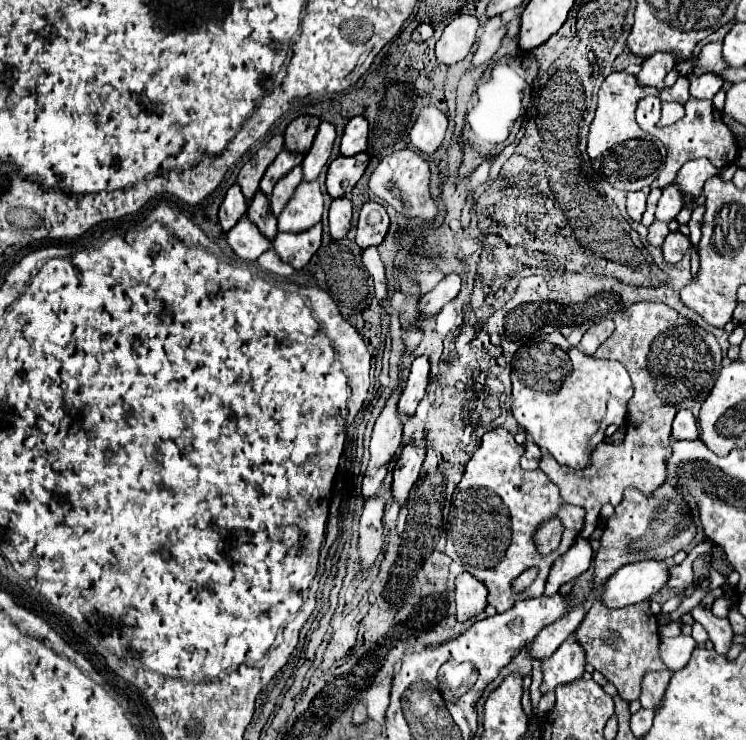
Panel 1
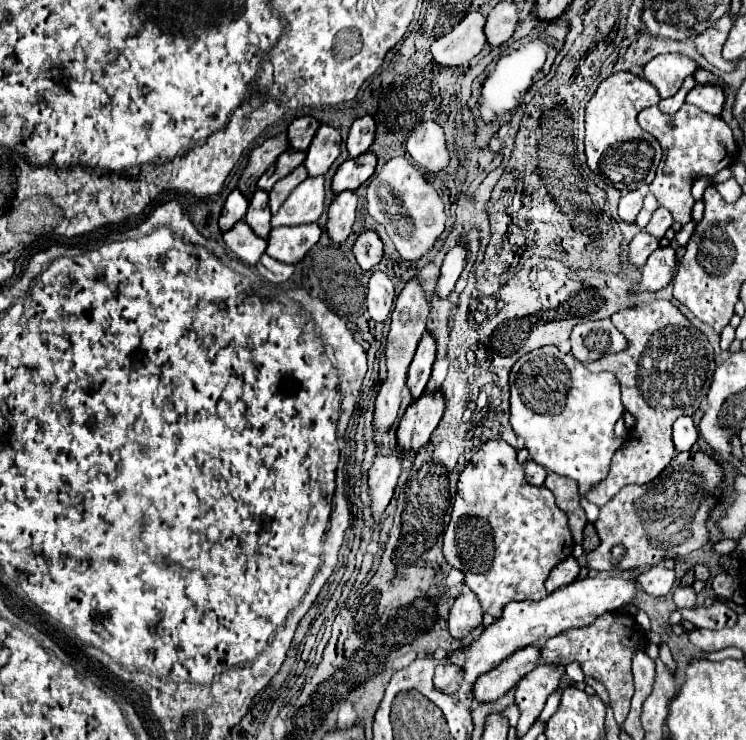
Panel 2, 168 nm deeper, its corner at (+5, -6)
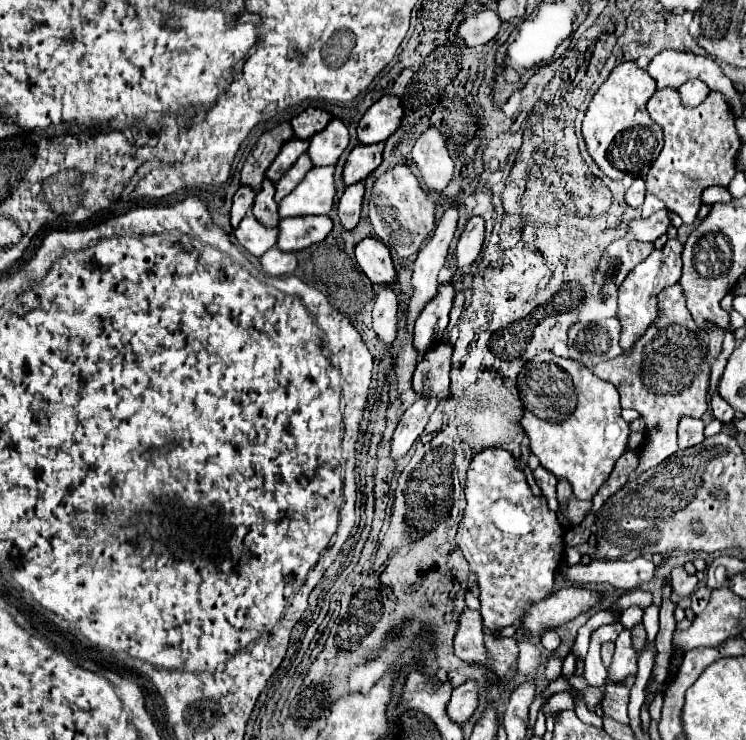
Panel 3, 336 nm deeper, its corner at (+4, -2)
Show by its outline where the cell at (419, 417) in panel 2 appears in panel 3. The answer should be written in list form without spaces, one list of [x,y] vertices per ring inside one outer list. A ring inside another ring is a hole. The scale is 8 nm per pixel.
[[[437,342],[437,346],[429,348],[429,354],[425,354],[413,374],[413,390],[423,396],[435,394],[437,400],[443,400],[449,396],[449,368],[451,368],[451,354],[453,346],[445,342]]]

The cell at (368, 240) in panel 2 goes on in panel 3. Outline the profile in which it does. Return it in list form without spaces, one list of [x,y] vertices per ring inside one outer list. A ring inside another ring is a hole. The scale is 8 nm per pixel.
[[[365,238],[355,248],[355,258],[365,276],[375,284],[395,284],[397,282],[397,270],[393,266],[389,248],[383,246],[383,242],[375,238]]]

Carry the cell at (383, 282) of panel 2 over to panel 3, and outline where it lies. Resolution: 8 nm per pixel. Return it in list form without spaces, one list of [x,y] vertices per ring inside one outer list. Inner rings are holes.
[[[383,288],[373,306],[373,330],[385,348],[397,338],[397,296],[391,288]]]

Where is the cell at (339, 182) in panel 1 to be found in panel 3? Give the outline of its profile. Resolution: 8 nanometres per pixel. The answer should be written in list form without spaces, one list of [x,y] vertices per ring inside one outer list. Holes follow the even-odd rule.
[[[383,142],[379,144],[369,144],[369,146],[355,146],[347,158],[345,170],[343,170],[343,180],[345,184],[355,184],[365,180],[379,164],[381,164],[381,154],[383,154]]]

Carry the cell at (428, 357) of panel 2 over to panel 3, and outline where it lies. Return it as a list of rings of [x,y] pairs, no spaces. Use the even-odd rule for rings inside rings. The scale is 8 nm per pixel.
[[[451,282],[439,284],[437,296],[425,306],[425,310],[421,310],[415,322],[415,338],[413,338],[415,348],[419,350],[421,356],[443,338],[449,320],[449,310],[453,306],[453,296],[455,288]]]

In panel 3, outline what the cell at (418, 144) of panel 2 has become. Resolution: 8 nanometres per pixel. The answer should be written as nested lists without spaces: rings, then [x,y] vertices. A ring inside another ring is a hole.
[[[429,128],[413,146],[413,162],[429,192],[443,192],[453,176],[453,160],[447,152],[443,134]]]

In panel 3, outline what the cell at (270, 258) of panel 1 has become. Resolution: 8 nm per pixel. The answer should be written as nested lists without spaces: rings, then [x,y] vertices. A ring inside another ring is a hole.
[[[279,248],[267,250],[261,258],[261,266],[269,276],[287,276],[297,268],[297,258],[293,252],[283,252]]]

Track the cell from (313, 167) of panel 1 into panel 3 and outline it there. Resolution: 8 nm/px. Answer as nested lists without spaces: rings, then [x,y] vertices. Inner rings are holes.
[[[333,118],[325,130],[317,132],[311,138],[311,146],[307,154],[315,166],[329,166],[329,164],[337,164],[347,144],[349,144],[347,126],[339,118]]]

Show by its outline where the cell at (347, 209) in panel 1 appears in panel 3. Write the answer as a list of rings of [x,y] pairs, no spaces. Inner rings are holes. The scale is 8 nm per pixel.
[[[357,182],[345,188],[341,200],[339,200],[339,218],[345,230],[353,230],[359,222],[359,210],[363,204],[363,194],[365,194],[365,184]]]

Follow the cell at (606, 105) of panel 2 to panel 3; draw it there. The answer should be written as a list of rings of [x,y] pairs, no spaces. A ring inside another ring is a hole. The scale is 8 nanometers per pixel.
[[[635,62],[619,64],[601,84],[583,120],[587,150],[601,170],[619,170],[625,176],[637,178],[647,174],[651,162],[659,156],[663,148],[663,130],[649,118],[649,112],[645,108],[647,100],[653,96],[655,90],[655,80]]]

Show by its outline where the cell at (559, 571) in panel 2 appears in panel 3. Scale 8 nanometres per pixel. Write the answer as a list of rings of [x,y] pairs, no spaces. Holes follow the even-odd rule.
[[[637,556],[635,560],[591,560],[587,566],[563,564],[561,570],[573,582],[607,582],[615,588],[631,590],[653,580],[655,564],[645,556]]]

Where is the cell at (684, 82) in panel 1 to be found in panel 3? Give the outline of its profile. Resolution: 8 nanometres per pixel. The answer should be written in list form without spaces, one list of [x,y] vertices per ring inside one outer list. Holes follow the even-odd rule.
[[[689,80],[679,88],[679,94],[681,94],[681,100],[685,106],[697,106],[707,98],[709,88],[701,80]]]

